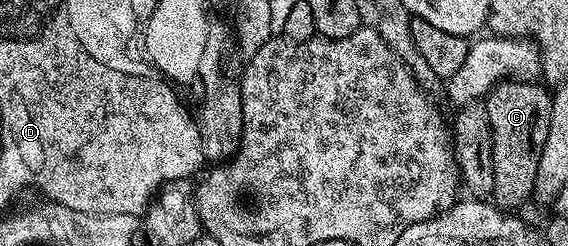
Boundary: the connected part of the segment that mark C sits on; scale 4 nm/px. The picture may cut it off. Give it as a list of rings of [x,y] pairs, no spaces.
[[[509,80],[496,85],[487,94],[485,104],[489,115],[489,127],[493,135],[491,197],[498,209],[519,211],[527,200],[532,200],[535,191],[541,151],[545,151],[545,139],[549,136],[551,93],[535,81]]]

